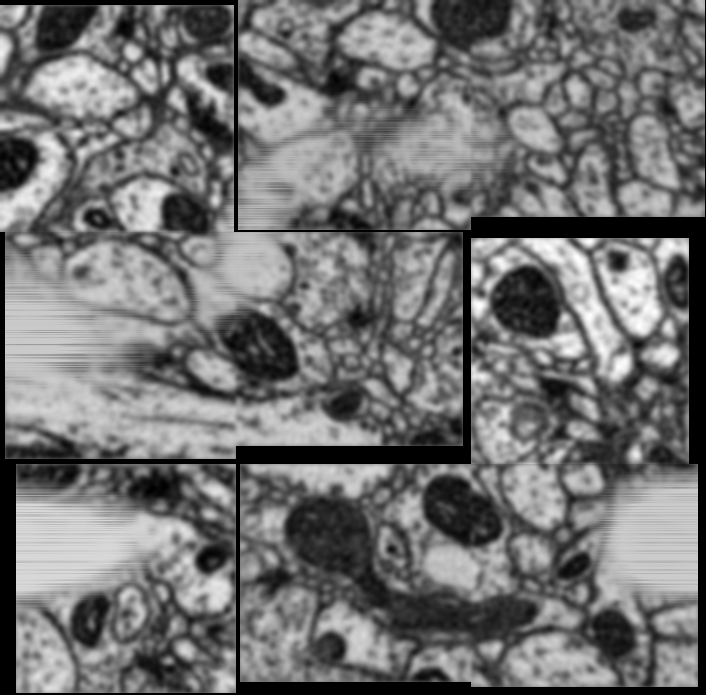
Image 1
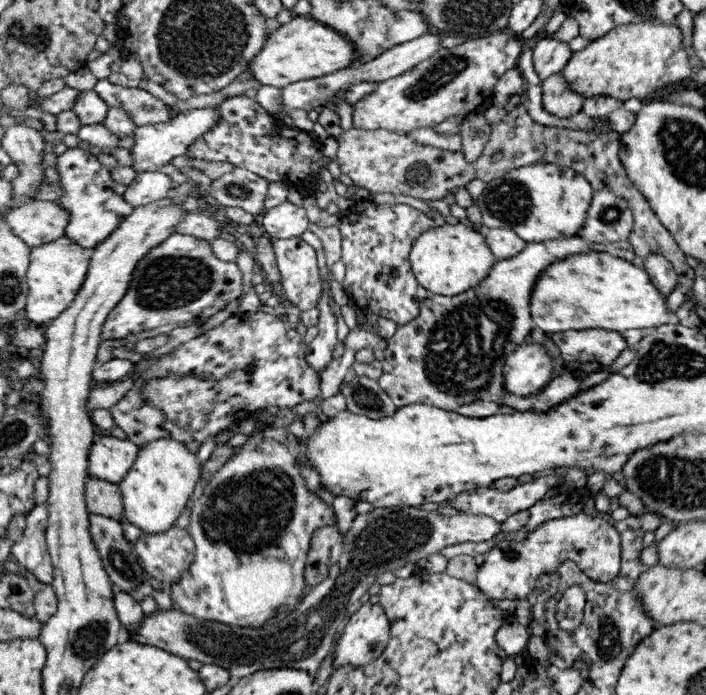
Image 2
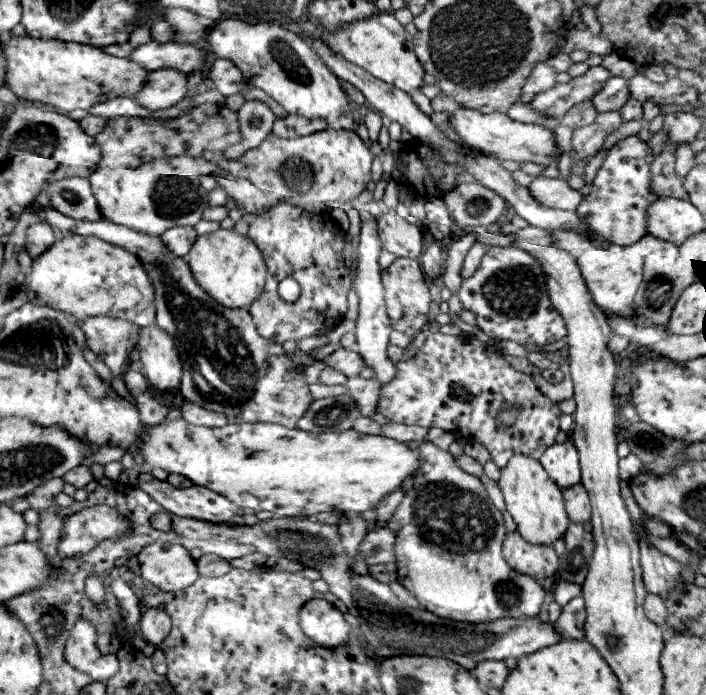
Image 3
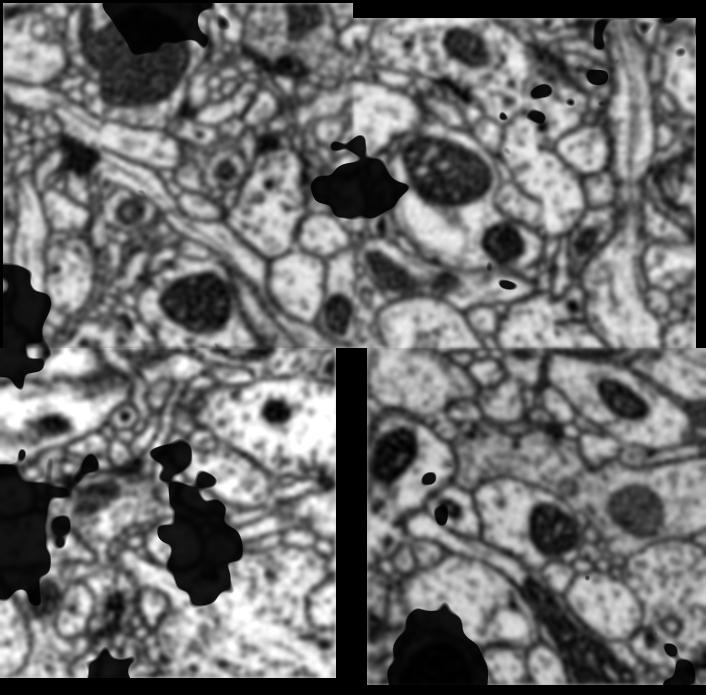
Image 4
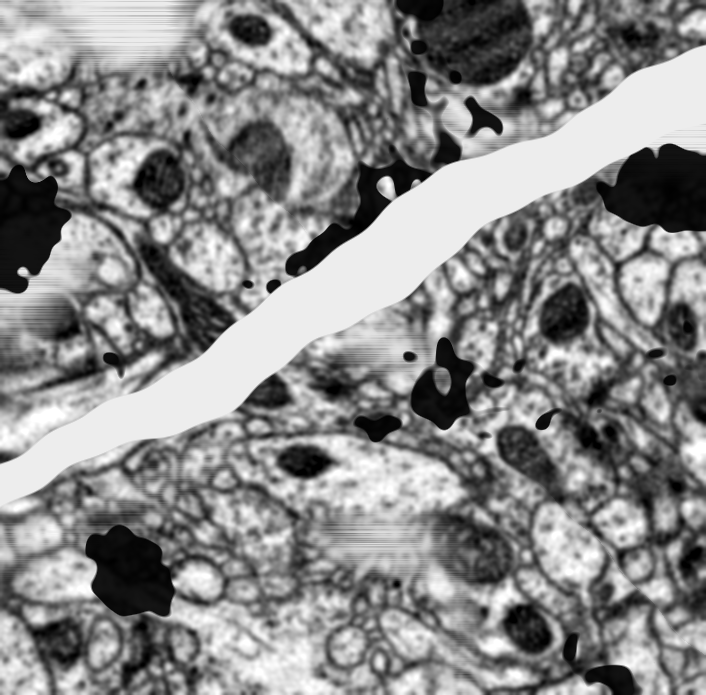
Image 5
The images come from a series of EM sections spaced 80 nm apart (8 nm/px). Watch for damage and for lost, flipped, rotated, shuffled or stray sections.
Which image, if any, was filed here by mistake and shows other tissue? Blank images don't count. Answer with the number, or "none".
none

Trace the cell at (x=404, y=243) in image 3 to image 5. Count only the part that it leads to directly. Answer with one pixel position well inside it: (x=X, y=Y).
(x=459, y=280)

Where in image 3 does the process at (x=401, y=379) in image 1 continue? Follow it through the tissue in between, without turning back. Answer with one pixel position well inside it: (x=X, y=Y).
(x=372, y=327)

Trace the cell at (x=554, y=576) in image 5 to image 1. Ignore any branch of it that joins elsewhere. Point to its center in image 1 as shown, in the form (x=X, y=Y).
(x=529, y=487)

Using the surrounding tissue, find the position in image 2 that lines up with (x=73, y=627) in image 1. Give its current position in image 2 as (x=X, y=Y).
(x=620, y=639)

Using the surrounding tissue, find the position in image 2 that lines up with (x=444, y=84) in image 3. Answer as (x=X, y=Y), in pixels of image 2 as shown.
(x=236, y=78)

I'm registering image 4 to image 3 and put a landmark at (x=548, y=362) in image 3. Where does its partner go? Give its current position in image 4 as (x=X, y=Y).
(x=574, y=43)

